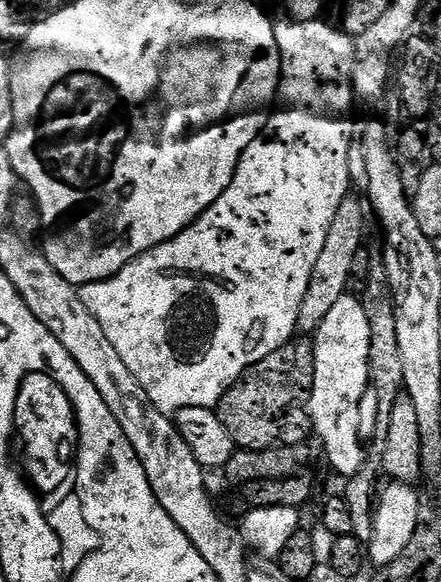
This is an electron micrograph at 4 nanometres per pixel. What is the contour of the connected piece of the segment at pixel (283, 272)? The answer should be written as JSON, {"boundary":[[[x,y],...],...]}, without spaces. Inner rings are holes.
{"boundary":[[[324,19],[315,21],[277,20],[276,42],[280,52],[280,87],[278,90],[282,101],[289,105],[289,109],[277,108],[269,116],[264,130],[260,136],[246,147],[238,167],[234,171],[234,179],[222,195],[205,211],[193,225],[187,225],[173,241],[162,243],[142,256],[137,257],[122,271],[105,281],[95,281],[89,285],[79,286],[80,301],[86,303],[86,311],[102,323],[102,331],[106,331],[106,339],[110,339],[114,351],[122,358],[122,363],[130,367],[130,375],[138,379],[142,391],[146,391],[148,402],[158,411],[174,415],[178,410],[186,407],[206,407],[207,409],[219,405],[222,395],[235,381],[252,365],[257,365],[266,355],[278,351],[297,336],[297,323],[299,321],[299,308],[306,296],[306,289],[310,284],[311,271],[318,260],[318,255],[325,246],[326,235],[329,234],[330,225],[338,211],[339,204],[349,194],[350,182],[348,180],[348,160],[350,147],[354,144],[352,125],[348,122],[348,112],[354,106],[352,91],[352,64],[354,63],[354,41],[351,36],[335,24],[327,25]]]}

